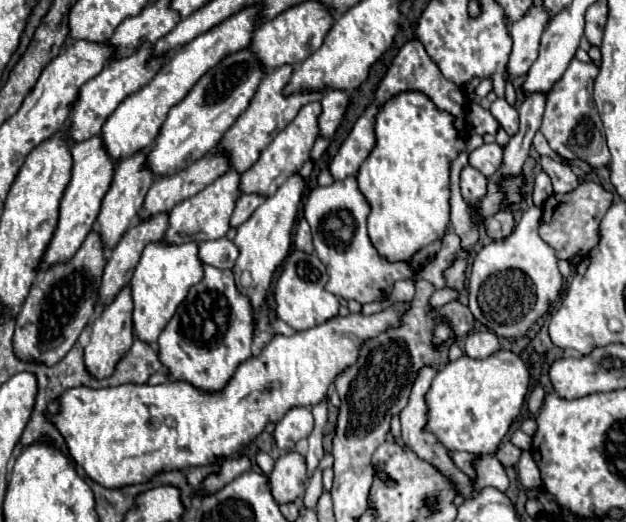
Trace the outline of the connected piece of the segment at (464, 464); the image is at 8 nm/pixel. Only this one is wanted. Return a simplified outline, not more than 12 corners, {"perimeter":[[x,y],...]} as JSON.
{"perimeter":[[452,452],[452,460],[462,472],[466,472],[472,480],[474,468],[472,462],[476,456],[468,452]]}

